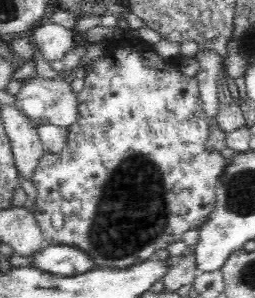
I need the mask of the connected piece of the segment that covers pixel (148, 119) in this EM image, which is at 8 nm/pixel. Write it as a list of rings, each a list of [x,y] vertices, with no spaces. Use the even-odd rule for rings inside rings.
[[[137,38],[133,40],[110,40],[105,46],[103,54],[93,58],[83,69],[85,71],[85,83],[83,89],[78,92],[79,116],[78,122],[68,131],[67,143],[59,154],[43,154],[39,160],[39,166],[35,168],[33,183],[37,191],[37,210],[33,212],[41,227],[45,246],[65,245],[78,248],[86,252],[97,269],[128,270],[136,264],[143,264],[152,260],[157,250],[165,250],[171,244],[179,242],[186,230],[199,228],[211,214],[216,203],[219,179],[224,173],[228,162],[220,151],[207,149],[209,140],[209,126],[202,109],[202,100],[198,87],[197,77],[188,78],[179,72],[178,58],[163,59],[161,54],[155,52],[153,46],[141,43]]]

